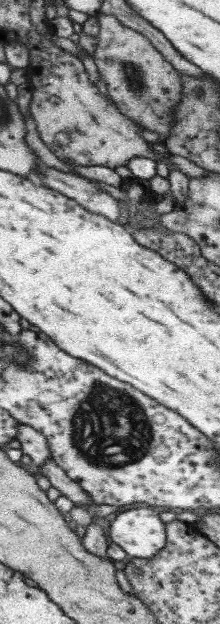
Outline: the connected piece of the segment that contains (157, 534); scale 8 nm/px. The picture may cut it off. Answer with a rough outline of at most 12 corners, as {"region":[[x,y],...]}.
{"region":[[151,507],[119,513],[109,539],[130,558],[150,559],[168,545]]}

